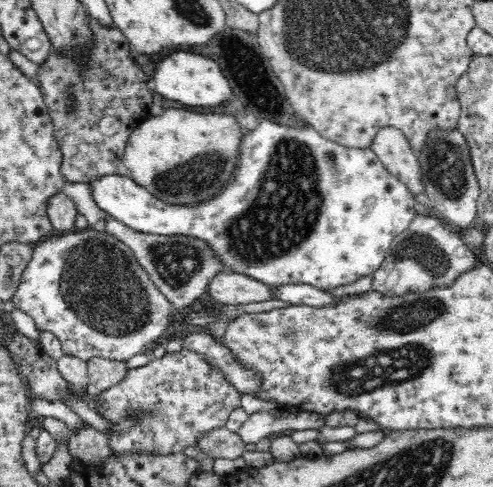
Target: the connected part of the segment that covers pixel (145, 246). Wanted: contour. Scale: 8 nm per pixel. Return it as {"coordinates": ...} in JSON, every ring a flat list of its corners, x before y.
{"coordinates":[[70,182,64,187,63,192,72,199,79,213,86,217,90,228,108,233,132,249,138,263,171,303,172,313,192,305,206,291,210,279,218,272,224,271,221,261,215,257,205,241,182,235,154,235,131,230,98,207,90,189,92,189,90,184]]}

